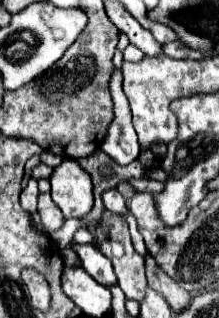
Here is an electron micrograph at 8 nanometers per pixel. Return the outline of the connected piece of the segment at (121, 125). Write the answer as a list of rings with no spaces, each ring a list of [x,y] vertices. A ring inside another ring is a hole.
[[[114,69],[110,77],[110,93],[114,99],[114,121],[110,123],[100,149],[112,157],[118,165],[130,165],[140,155],[140,145],[132,127],[132,115],[128,109],[128,99],[122,91],[122,73]]]

